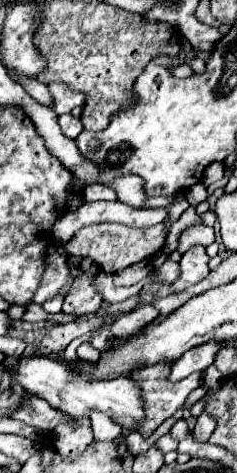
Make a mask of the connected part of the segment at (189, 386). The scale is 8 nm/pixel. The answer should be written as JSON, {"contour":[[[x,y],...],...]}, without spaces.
{"contour":[[[157,364],[151,368],[141,368],[139,372],[131,374],[135,376],[135,380],[139,380],[143,400],[147,402],[147,416],[151,416],[151,420],[147,420],[147,428],[157,428],[163,420],[173,416],[185,404],[187,396],[197,386],[201,386],[203,372],[191,374],[185,380],[171,384],[167,380],[169,366],[171,364]]]}

